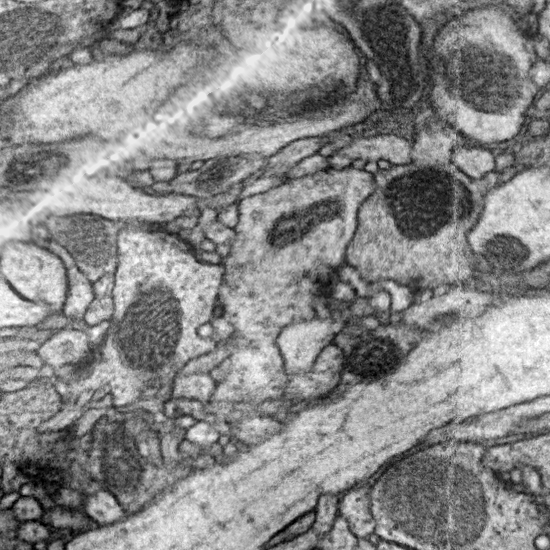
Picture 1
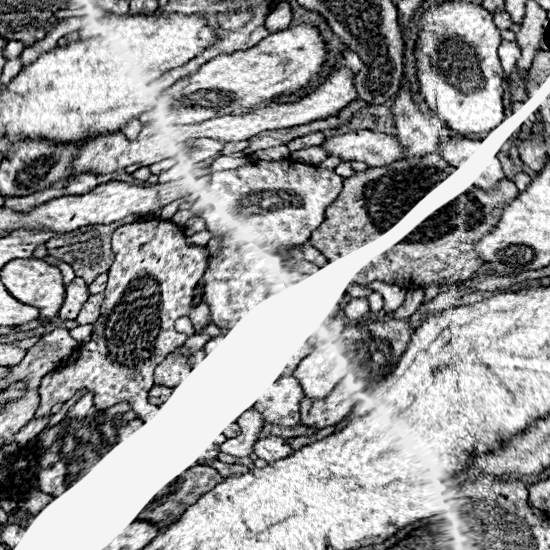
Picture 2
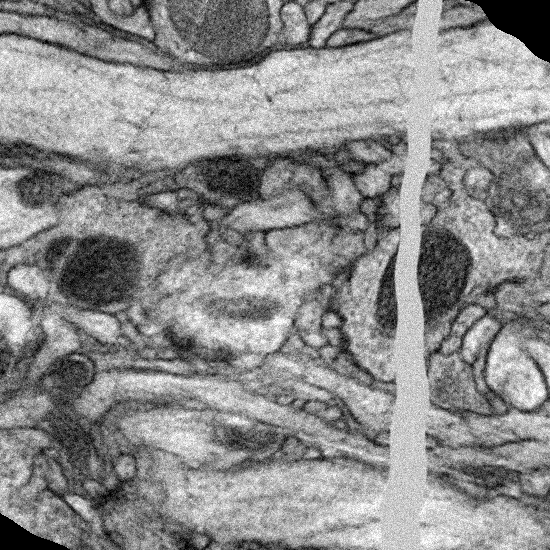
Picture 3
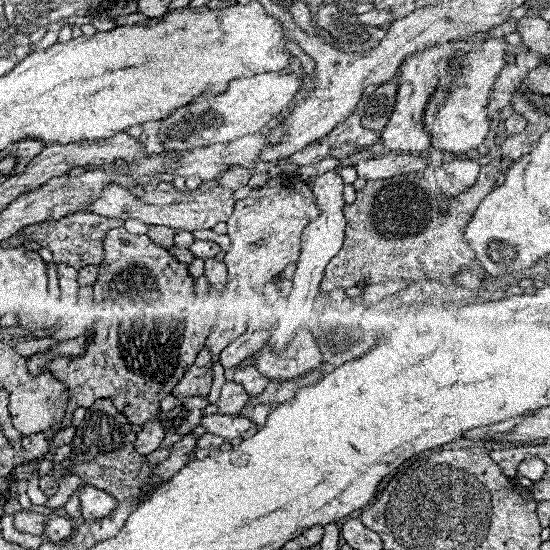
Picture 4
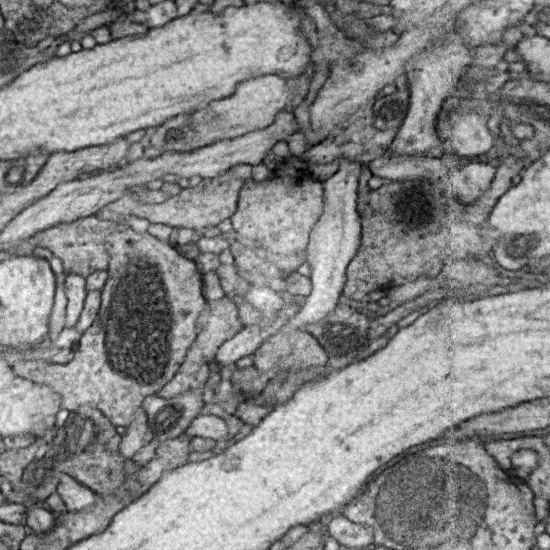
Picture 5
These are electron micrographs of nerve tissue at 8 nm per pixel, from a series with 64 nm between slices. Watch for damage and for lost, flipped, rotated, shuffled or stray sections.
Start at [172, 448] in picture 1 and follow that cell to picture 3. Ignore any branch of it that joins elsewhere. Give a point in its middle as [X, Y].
[389, 301]

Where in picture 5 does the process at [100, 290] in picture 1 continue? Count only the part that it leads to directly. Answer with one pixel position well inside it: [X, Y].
[96, 281]

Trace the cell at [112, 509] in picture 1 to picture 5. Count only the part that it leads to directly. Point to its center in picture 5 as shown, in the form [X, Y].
[77, 497]

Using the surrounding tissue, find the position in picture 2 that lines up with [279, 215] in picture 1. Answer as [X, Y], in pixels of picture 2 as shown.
[247, 189]

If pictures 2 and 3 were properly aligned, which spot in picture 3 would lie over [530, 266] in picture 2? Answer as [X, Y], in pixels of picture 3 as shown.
[32, 172]

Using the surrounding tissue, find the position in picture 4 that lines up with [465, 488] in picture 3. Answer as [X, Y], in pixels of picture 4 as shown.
[34, 139]

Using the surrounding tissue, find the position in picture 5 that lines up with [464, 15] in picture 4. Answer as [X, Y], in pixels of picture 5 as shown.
[468, 29]

